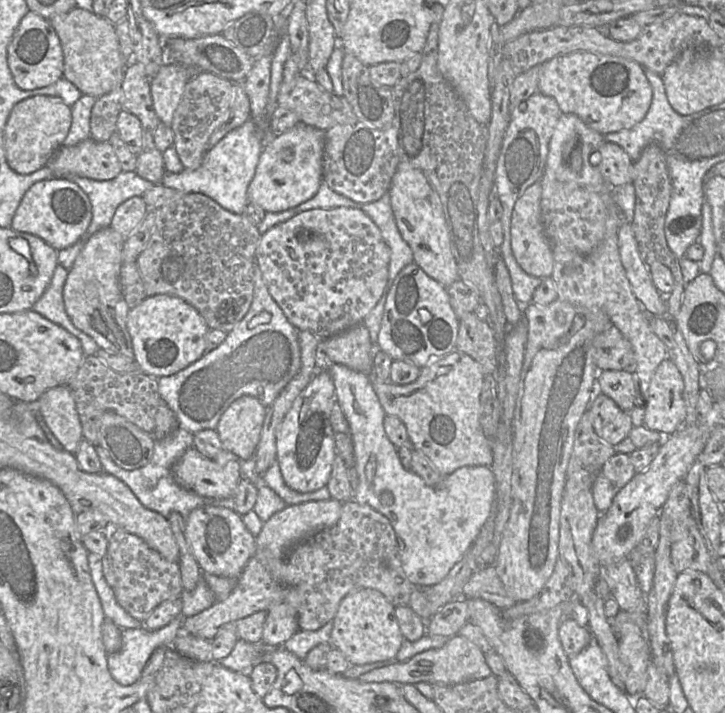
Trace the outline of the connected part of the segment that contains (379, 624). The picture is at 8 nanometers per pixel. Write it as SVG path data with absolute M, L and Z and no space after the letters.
M361 588L350 592L341 600L332 621L333 629L330 642L334 648L344 654L351 665L364 665L396 659L404 637L395 617L395 606L379 591L371 588Z

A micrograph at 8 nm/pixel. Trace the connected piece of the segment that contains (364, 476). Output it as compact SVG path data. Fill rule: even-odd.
M318 344L318 369L327 369L332 377L333 384L335 387L335 400L339 403L339 405L342 408L342 411L349 423L351 435L352 435L352 442L354 445L354 456L355 456L355 468L357 472L357 478L358 483L357 486L354 489L354 497L353 499L362 505L368 505L371 508L377 510L381 514L383 514L385 517L388 518L390 521L399 545L399 554L400 559L402 563L403 570L405 572L405 575L407 576L408 580L414 584L421 584L422 587L429 587L433 586L440 581L442 581L451 568L461 559L461 557L465 554L467 550L470 549L473 542L477 538L477 536L480 533L480 530L484 523L488 520L489 517L493 516L494 513L494 502L495 502L495 478L493 471L491 470L491 467L489 466L464 466L460 467L454 472L446 475L443 477L442 481L437 486L429 486L427 485L424 480L411 471L410 469L406 469L403 467L400 458L397 453L397 448L395 447L392 442L387 437L387 434L384 430L384 417L386 416L386 413L381 406L378 396L372 386L371 378L368 374L353 370L347 366L341 365L341 364L335 364L335 363L329 363L327 359L321 355L319 350L319 344Z

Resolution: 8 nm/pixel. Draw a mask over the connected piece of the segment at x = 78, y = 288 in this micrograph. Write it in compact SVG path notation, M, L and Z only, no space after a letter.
M110 226L89 237L68 271L63 300L65 311L73 325L90 336L99 348L134 357L131 337L127 331L127 315L130 309L120 286L125 239Z

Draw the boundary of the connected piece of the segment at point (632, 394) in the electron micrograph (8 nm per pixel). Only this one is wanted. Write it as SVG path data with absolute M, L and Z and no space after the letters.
M605 370L597 374L597 391L610 397L625 412L630 412L636 405L638 387L635 373Z

